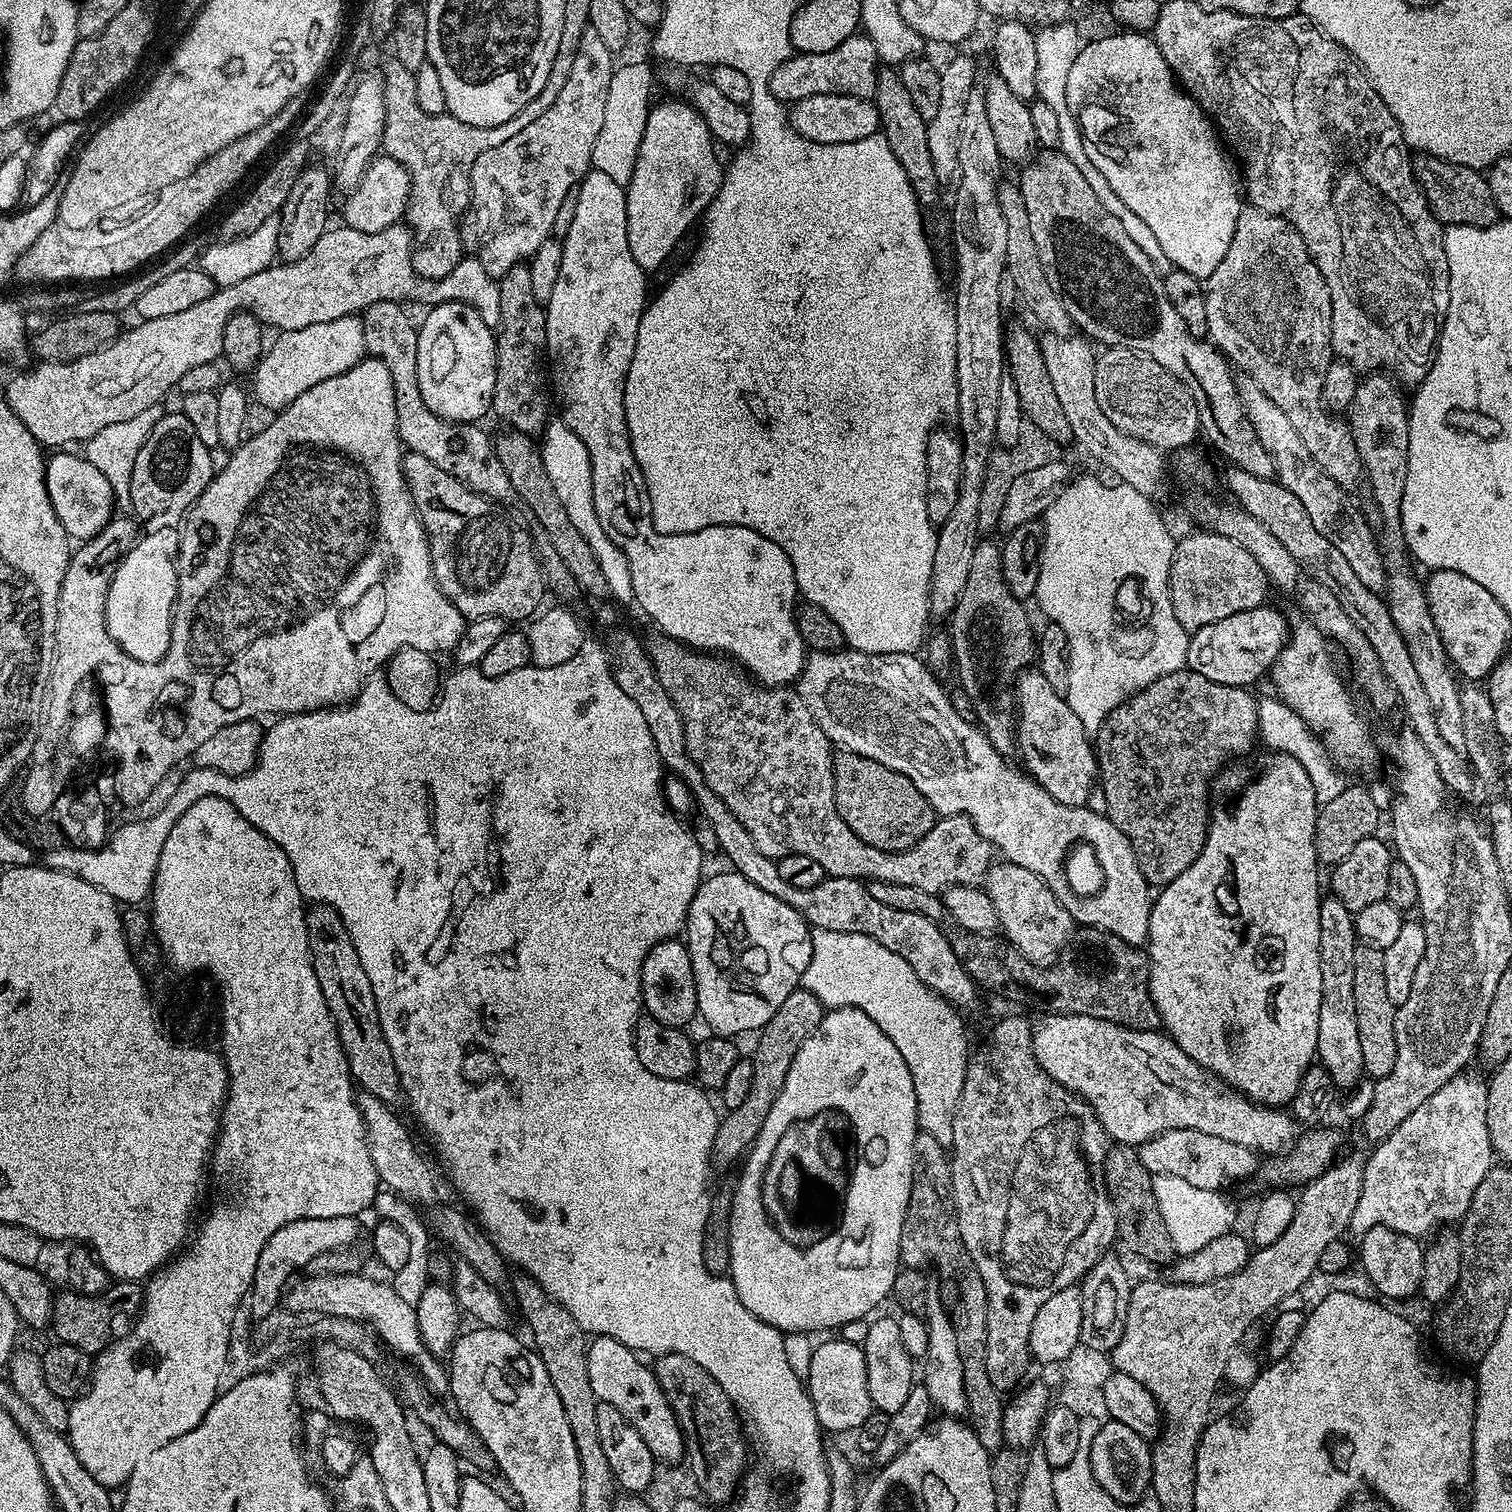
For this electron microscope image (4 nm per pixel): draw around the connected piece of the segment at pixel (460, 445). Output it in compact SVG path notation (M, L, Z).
M383 300L374 302L374 306L367 308L362 316L365 349L370 353L371 359L380 360L386 366L386 370L390 370L390 378L394 382L398 434L401 445L408 452L422 454L422 458L434 462L434 466L438 466L438 470L446 470L446 474L458 478L470 490L474 490L480 496L485 496L488 500L505 502L504 500L513 499L514 493L510 478L506 474L502 462L498 460L493 437L491 435L488 437L475 423L456 424L453 420L444 420L438 414L434 414L434 410L430 410L430 406L426 406L426 402L422 402L422 390L418 390L418 338L416 337L418 328L414 320L412 324L412 320L404 308L407 307L403 303Z

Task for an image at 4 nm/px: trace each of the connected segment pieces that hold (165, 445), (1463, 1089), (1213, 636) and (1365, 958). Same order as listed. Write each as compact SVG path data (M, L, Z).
M180 410L162 417L153 428L151 425L142 450L138 450L138 458L134 458L134 474L130 474L131 511L135 519L149 532L176 528L212 481L212 455L213 449L202 444Z
M1461 1074L1454 1077L1450 1082L1446 1082L1446 1086L1442 1086L1442 1090L1438 1090L1438 1094L1430 1094L1430 1098L1426 1098L1426 1102L1422 1102L1422 1106L1418 1106L1418 1110L1414 1110L1414 1114L1410 1114L1410 1118L1406 1118L1398 1125L1398 1127L1390 1133L1385 1140L1379 1141L1375 1145L1376 1148L1372 1152L1372 1157L1364 1160L1364 1177L1362 1178L1362 1194L1358 1198L1358 1206L1354 1210L1354 1216L1350 1218L1348 1223L1348 1232L1353 1237L1359 1238L1363 1236L1366 1230L1370 1230L1374 1226L1386 1226L1390 1230L1398 1230L1407 1236L1424 1238L1431 1228L1436 1228L1439 1224L1452 1224L1464 1219L1466 1210L1470 1206L1470 1202L1474 1198L1474 1190L1478 1190L1478 1182L1482 1182L1482 1178L1486 1178L1486 1174L1494 1167L1494 1153L1492 1151L1492 1143L1490 1142L1490 1130L1486 1126L1486 1098L1488 1097L1488 1085L1482 1079L1476 1076L1468 1076L1469 1074Z
M1261 606L1254 610L1242 610L1242 614L1230 614L1230 618L1222 618L1219 622L1210 622L1210 626L1202 626L1197 632L1191 633L1188 641L1188 663L1187 667L1191 668L1193 672L1202 674L1202 678L1210 678L1210 682L1222 682L1226 686L1238 686L1239 688L1245 686L1252 686L1255 680L1260 680L1269 675L1272 670L1272 664L1282 654L1284 645L1288 643L1288 637L1290 635L1289 621L1284 621L1284 616L1276 608L1268 608L1269 606Z
M1357 943L1354 950L1354 1010L1358 1018L1358 1038L1362 1045L1362 1062L1364 1070L1373 1081L1378 1081L1383 1076L1388 1076L1394 1070L1396 1062L1396 1039L1394 1038L1394 1018L1397 1005L1390 1002L1390 994L1386 994L1386 962L1381 949L1371 948L1362 943Z

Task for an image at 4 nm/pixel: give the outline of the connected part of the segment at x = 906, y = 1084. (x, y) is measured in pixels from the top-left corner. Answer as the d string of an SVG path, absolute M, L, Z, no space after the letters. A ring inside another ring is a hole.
M833 1008L825 1011L822 1022L802 1042L786 1082L770 1106L770 1114L762 1122L760 1133L756 1135L746 1155L743 1157L744 1169L740 1172L740 1181L734 1184L732 1208L728 1211L728 1231L730 1238L728 1272L742 1306L750 1310L762 1322L774 1326L782 1333L791 1332L824 1332L827 1328L838 1330L846 1322L863 1320L871 1308L876 1308L892 1295L894 1278L902 1267L900 1243L902 1242L902 1222L910 1202L912 1189L912 1154L914 1138L918 1131L916 1123L916 1095L914 1078L910 1078L910 1066L906 1066L898 1046L882 1034L878 1022L857 1008Z

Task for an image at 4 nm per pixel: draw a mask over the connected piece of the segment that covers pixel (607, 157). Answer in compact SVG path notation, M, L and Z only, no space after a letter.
M624 64L621 68L619 65L610 78L610 94L606 94L606 118L594 141L592 168L595 171L610 174L619 184L628 185L634 174L636 148L642 142L649 111L648 84L644 81L643 70L632 64Z

